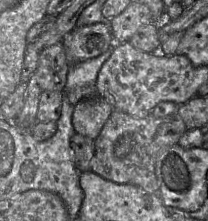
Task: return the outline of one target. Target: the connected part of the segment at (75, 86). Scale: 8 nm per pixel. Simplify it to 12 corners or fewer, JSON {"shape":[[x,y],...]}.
{"shape":[[111,47],[96,58],[69,64],[64,98],[75,106],[95,84]]}

